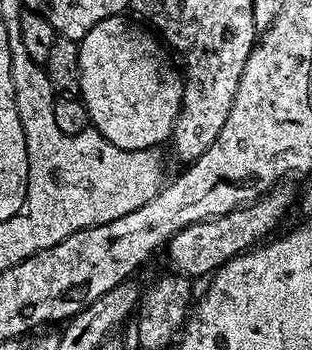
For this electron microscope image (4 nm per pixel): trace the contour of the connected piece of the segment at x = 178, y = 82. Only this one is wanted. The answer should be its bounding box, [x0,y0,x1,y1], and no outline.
[78,16,185,149]

